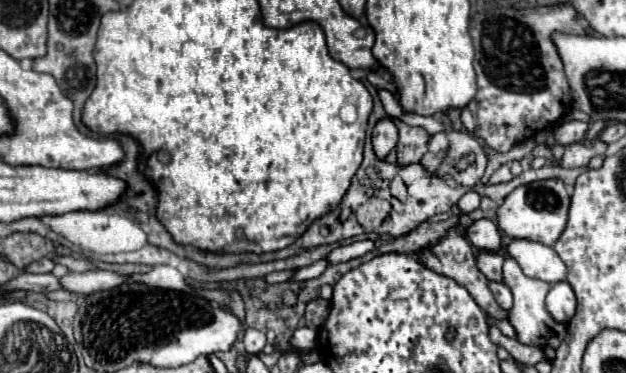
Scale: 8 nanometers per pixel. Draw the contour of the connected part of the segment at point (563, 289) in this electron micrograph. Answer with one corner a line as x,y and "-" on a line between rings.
563,280
563,282
553,284
547,298
545,298
545,304
547,304
549,314
557,322
569,322
573,318
573,314
575,314
575,306
577,306
573,288
569,286
569,282

